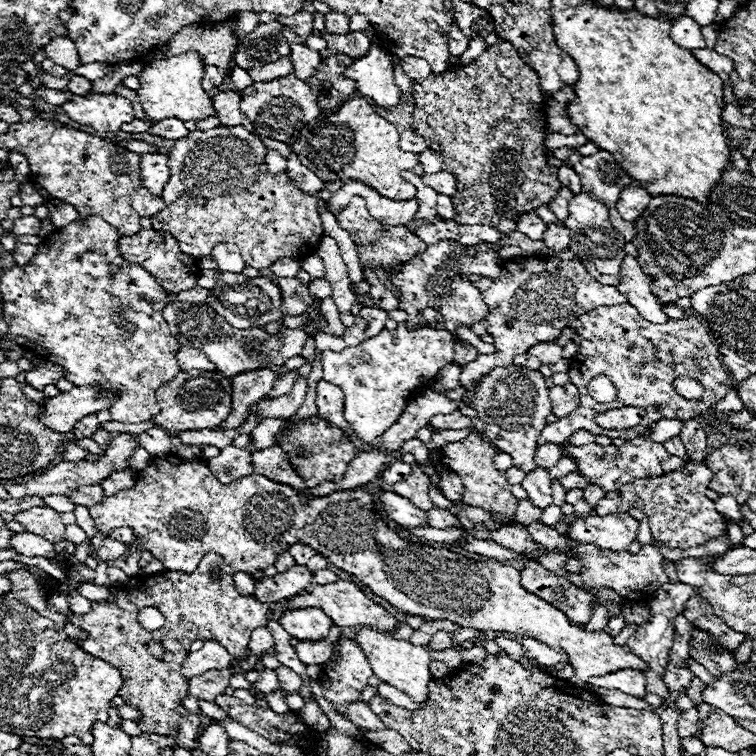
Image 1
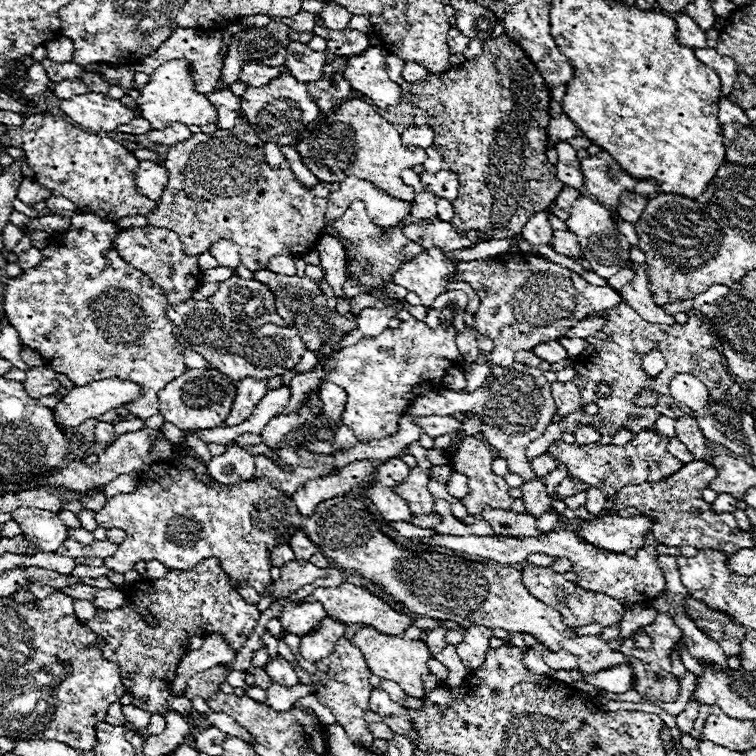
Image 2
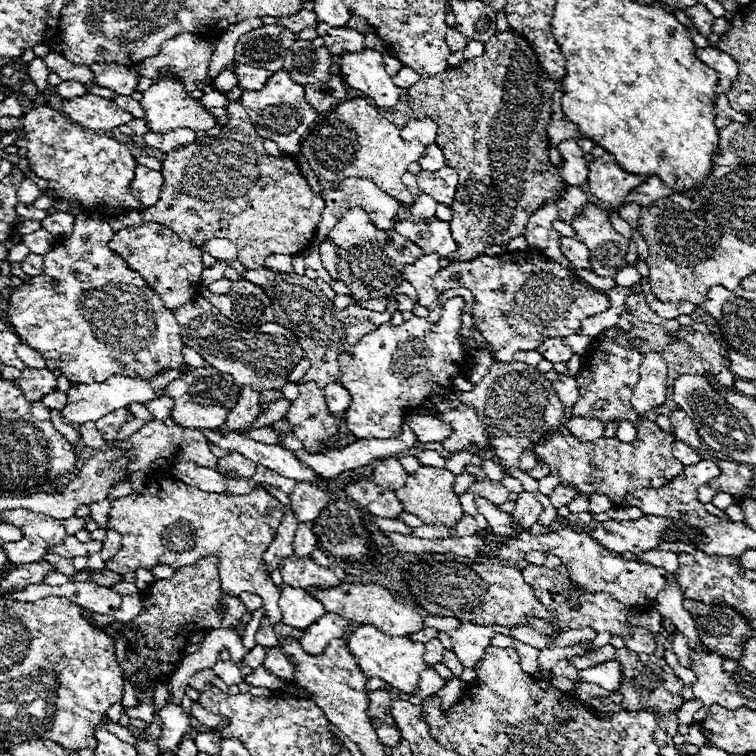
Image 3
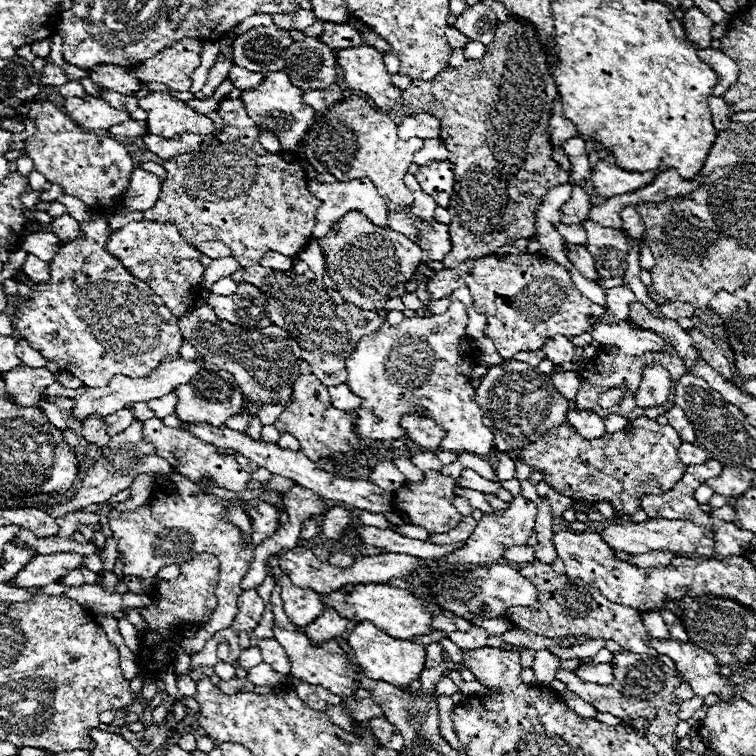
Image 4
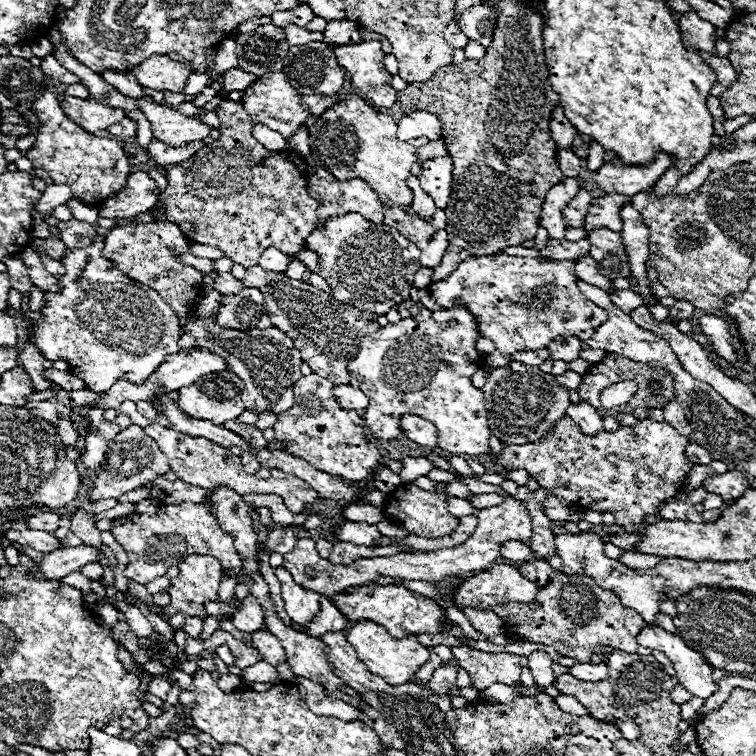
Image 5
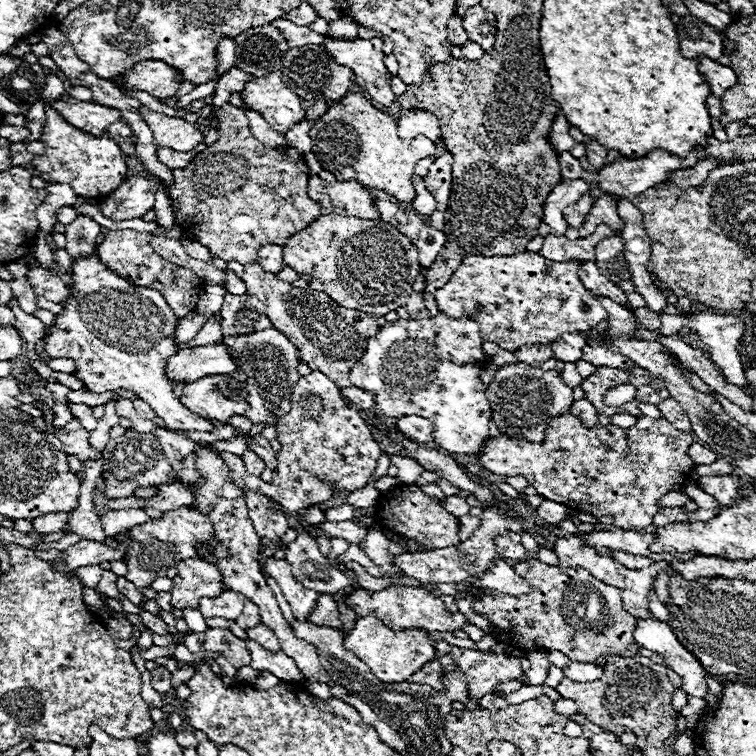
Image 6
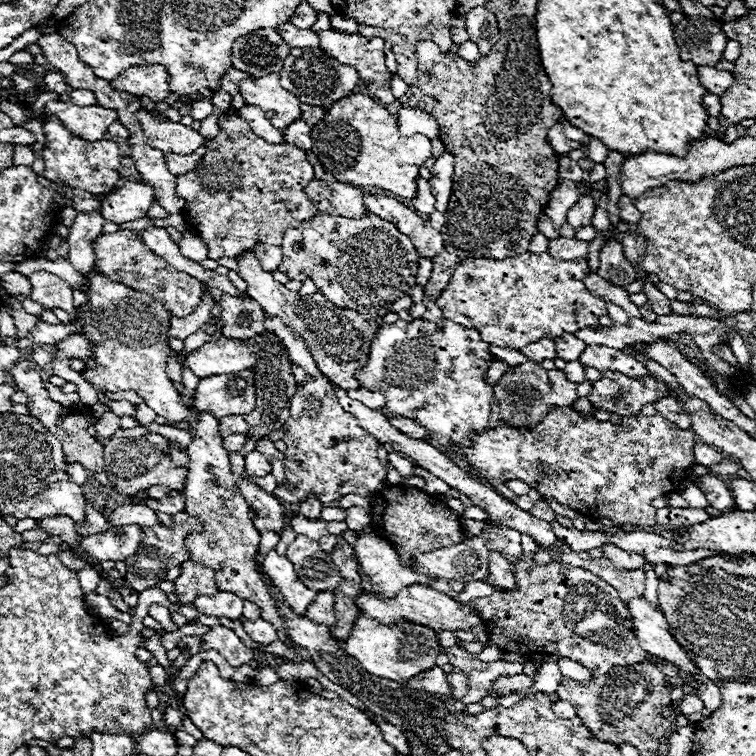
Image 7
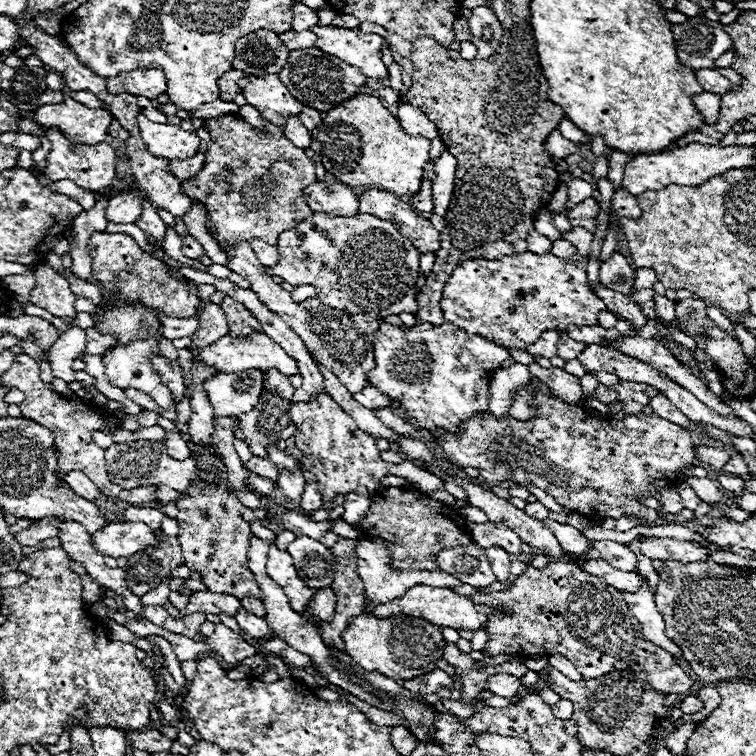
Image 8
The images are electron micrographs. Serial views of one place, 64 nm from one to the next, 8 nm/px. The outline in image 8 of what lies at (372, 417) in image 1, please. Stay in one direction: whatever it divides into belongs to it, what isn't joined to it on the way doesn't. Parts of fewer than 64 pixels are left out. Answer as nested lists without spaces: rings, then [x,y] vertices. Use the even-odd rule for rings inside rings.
[[[430,322],[414,324],[414,326],[392,326],[382,324],[374,336],[374,370],[366,374],[368,386],[376,386],[378,390],[386,392],[392,400],[392,408],[404,412],[408,418],[416,420],[420,428],[428,430],[432,436],[438,428],[446,432],[454,432],[460,428],[460,424],[474,414],[488,412],[488,386],[490,386],[490,372],[498,368],[502,360],[506,360],[510,354],[504,346],[498,346],[494,342],[488,342],[480,338],[478,334],[468,336],[462,328],[454,326],[452,322],[444,322],[440,326],[434,326]]]

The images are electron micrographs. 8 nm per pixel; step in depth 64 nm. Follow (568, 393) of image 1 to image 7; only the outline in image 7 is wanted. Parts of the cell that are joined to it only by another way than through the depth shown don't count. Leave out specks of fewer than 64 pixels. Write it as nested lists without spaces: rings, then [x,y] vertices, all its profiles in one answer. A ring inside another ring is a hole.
[[[566,362],[566,368],[562,370],[566,380],[574,382],[574,384],[582,384],[584,382],[584,368],[580,362]]]

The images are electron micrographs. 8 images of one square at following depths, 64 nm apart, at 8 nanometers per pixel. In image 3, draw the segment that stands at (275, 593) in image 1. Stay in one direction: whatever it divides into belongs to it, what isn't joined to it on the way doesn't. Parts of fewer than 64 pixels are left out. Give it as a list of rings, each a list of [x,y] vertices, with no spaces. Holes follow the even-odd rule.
[[[290,556],[280,564],[280,572],[282,572],[282,584],[278,586],[280,590],[284,586],[292,586],[292,588],[306,588],[306,586],[332,588],[332,586],[340,584],[338,576],[334,572],[330,572],[324,566],[318,566],[312,558]],[[264,607],[259,608],[256,610],[248,623],[246,630],[241,638],[242,644],[248,650],[252,649],[255,644],[255,634],[260,625],[260,620],[265,614]]]

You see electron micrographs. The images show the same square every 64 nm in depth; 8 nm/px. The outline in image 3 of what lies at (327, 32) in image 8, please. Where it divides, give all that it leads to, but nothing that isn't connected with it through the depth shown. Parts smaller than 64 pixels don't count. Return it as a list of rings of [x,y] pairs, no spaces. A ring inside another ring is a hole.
[[[372,48],[340,56],[340,72],[346,86],[370,96],[382,110],[392,108],[402,88],[398,88],[384,70],[384,54]]]

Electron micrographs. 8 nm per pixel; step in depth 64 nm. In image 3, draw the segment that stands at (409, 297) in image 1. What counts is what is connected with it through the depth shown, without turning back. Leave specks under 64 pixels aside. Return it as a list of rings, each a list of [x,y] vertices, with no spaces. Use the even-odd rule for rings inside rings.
[[[424,254],[414,264],[406,266],[404,272],[402,272],[402,280],[410,282],[416,288],[420,304],[424,304],[426,308],[430,308],[430,302],[434,302],[438,298],[438,294],[440,294],[432,286],[432,278],[436,276],[436,272],[442,270],[438,260],[440,260],[438,254]]]

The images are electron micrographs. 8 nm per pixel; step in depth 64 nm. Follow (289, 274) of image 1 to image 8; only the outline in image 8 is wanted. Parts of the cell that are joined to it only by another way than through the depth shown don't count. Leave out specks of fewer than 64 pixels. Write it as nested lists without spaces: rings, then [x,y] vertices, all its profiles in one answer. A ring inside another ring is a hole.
[[[258,238],[250,240],[250,246],[258,254],[258,260],[262,262],[264,268],[278,264],[278,248],[276,246],[270,246],[270,244],[266,244],[266,242],[258,240]]]

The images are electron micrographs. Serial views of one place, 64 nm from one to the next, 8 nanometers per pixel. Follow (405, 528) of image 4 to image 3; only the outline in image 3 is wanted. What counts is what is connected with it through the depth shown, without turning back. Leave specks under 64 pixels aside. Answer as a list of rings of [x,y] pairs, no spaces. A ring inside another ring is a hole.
[[[420,526],[420,528],[412,528],[412,534],[418,538],[442,538],[442,536],[454,536],[456,528],[454,526]]]

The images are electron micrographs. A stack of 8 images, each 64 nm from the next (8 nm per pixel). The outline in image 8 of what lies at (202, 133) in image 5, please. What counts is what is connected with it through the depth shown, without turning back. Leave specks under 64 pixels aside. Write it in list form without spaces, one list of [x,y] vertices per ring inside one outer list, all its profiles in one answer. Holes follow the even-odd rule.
[[[138,114],[138,126],[146,148],[162,158],[190,158],[200,146],[200,136],[172,124],[156,124]]]

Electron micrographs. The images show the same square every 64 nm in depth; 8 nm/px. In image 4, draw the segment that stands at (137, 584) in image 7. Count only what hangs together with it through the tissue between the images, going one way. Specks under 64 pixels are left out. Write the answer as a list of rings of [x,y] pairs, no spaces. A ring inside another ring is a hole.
[[[156,488],[150,502],[142,504],[134,510],[118,512],[112,510],[108,524],[114,536],[118,538],[118,552],[124,560],[124,576],[156,576],[158,570],[166,564],[184,564],[190,562],[194,556],[206,552],[214,554],[220,560],[220,588],[216,592],[218,596],[218,606],[210,618],[210,624],[202,626],[196,634],[194,640],[184,638],[184,650],[186,654],[200,652],[206,644],[206,640],[216,632],[226,626],[230,626],[230,620],[234,620],[238,612],[238,594],[242,592],[240,582],[246,576],[250,562],[254,558],[254,550],[270,538],[276,528],[278,528],[278,510],[264,502],[264,500],[230,500],[236,506],[242,506],[250,518],[250,542],[242,546],[242,532],[238,526],[230,524],[226,516],[226,500],[214,496],[214,494],[196,494],[196,496],[186,496],[186,494],[170,494],[166,488]]]

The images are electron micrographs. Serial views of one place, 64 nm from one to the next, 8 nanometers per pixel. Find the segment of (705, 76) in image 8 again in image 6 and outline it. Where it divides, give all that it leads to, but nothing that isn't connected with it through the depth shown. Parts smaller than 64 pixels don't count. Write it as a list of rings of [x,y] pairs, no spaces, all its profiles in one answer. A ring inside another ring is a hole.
[[[700,58],[702,62],[702,74],[706,74],[706,80],[710,80],[710,90],[712,94],[722,96],[730,86],[734,86],[736,82],[736,74],[732,68],[718,64],[716,60],[710,58]]]

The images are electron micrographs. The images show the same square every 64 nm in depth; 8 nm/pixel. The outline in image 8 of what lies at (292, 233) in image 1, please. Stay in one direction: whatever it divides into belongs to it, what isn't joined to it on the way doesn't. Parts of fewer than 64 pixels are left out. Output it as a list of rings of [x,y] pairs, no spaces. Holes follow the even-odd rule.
[[[238,114],[210,118],[208,130],[212,142],[206,150],[206,162],[192,180],[180,184],[192,202],[204,204],[206,228],[214,234],[212,238],[222,252],[228,252],[236,242],[250,242],[252,238],[276,246],[282,230],[290,230],[290,226],[314,214],[302,192],[316,180],[314,164],[302,148],[286,140],[280,126],[268,124],[268,128],[274,136],[256,130]]]

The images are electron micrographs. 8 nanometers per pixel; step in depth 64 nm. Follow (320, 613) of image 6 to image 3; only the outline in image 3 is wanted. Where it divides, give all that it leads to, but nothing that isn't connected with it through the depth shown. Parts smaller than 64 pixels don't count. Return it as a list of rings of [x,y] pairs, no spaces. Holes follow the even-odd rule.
[[[326,612],[322,618],[318,618],[318,622],[314,622],[314,626],[310,626],[310,630],[304,630],[304,636],[302,636],[304,652],[312,656],[324,654],[330,640],[344,636],[346,626],[348,626],[348,620]]]

